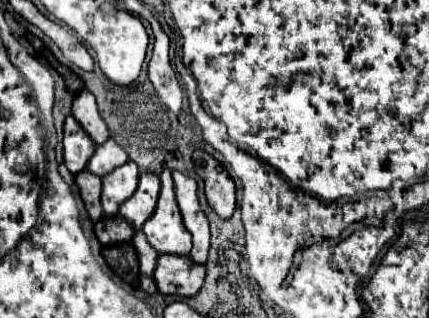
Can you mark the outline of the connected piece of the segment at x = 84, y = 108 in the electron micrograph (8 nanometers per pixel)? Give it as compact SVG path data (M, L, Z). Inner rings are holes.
M82 90L76 98L74 98L74 106L72 106L72 116L80 122L80 126L88 132L88 136L94 140L96 146L100 146L102 142L106 142L108 136L108 128L96 108L96 100L88 90Z

